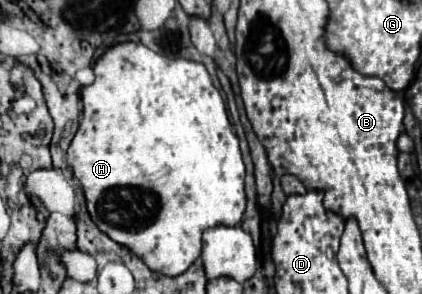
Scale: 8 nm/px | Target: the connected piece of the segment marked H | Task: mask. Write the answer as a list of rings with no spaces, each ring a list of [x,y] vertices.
[[[125,42],[109,48],[97,60],[93,70],[95,70],[95,82],[81,90],[83,116],[81,116],[81,126],[67,150],[67,164],[73,168],[75,178],[81,182],[87,198],[87,210],[91,214],[91,220],[99,226],[101,232],[105,232],[109,238],[113,238],[115,242],[119,242],[121,246],[137,254],[153,272],[159,272],[165,276],[181,276],[181,272],[185,272],[201,256],[201,234],[207,228],[213,228],[219,224],[239,224],[245,214],[245,204],[247,204],[245,162],[239,150],[239,138],[233,132],[233,126],[229,122],[225,102],[219,90],[213,86],[213,80],[201,62],[185,60],[185,58],[167,58],[149,50],[141,42]]]

